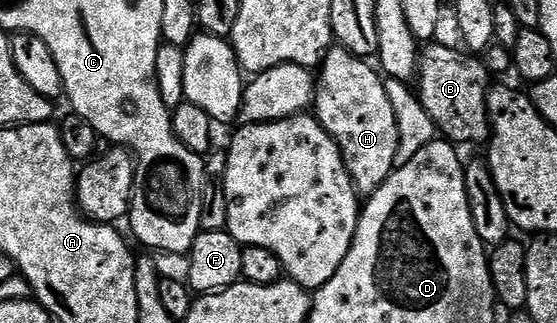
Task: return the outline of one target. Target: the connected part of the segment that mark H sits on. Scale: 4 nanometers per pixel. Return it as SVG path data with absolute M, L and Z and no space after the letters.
M337 44L331 45L316 74L316 89L312 103L313 117L317 118L318 123L334 139L339 153L342 154L342 163L346 166L346 172L354 182L355 190L362 196L369 196L380 189L384 180L396 168L394 161L398 147L398 125L396 112L392 112L392 100L388 100L383 75L370 65L369 61L356 57L352 51Z

